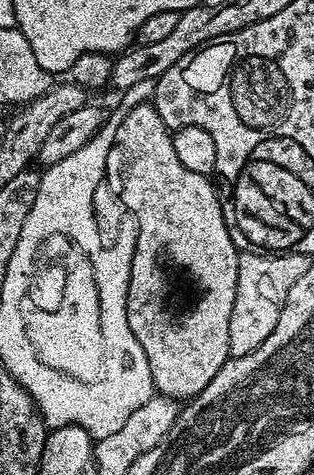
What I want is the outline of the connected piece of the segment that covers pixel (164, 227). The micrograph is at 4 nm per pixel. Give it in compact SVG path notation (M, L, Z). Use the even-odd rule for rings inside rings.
M152 103L137 105L118 125L113 129L113 146L107 151L107 167L105 168L105 180L107 189L113 192L114 198L120 199L125 206L137 216L137 242L135 243L135 255L131 263L131 275L129 276L129 294L127 295L127 315L131 323L131 331L135 339L143 347L147 355L147 363L151 367L154 390L162 397L174 399L192 399L215 379L219 367L229 360L229 328L231 327L231 307L235 307L235 295L237 294L237 258L239 250L231 239L231 235L225 226L221 199L215 188L214 182L209 177L195 175L195 171L187 171L183 163L175 155L173 146L173 133L166 128L159 111Z

